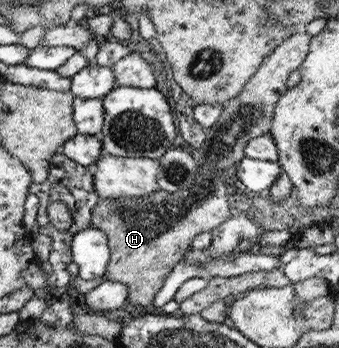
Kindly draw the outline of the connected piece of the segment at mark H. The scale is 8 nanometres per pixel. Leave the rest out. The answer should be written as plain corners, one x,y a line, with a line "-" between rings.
300,29
298,33
290,34
258,68
252,79
244,87
240,96
236,96
223,106
220,117
212,128
208,129
206,140
200,147
204,163
197,166
197,178
192,187
181,189
174,194
166,193
159,189
151,195
144,197
129,197
128,199
104,199
97,203
91,211
91,223
106,233
109,244
109,263
103,275
108,281
123,283
127,287
127,301
130,305
148,307
156,299
157,293
166,281
167,276
173,271
175,265
189,251
192,239
204,231
212,231
230,216
233,198
230,186
225,182
227,177
224,170
232,165
237,165
245,156
244,146
251,139
269,134
273,113
280,96
287,90
288,75
294,69
299,69
309,52
309,45
313,36

